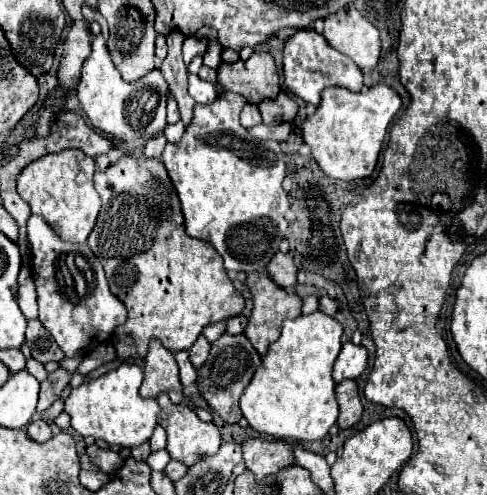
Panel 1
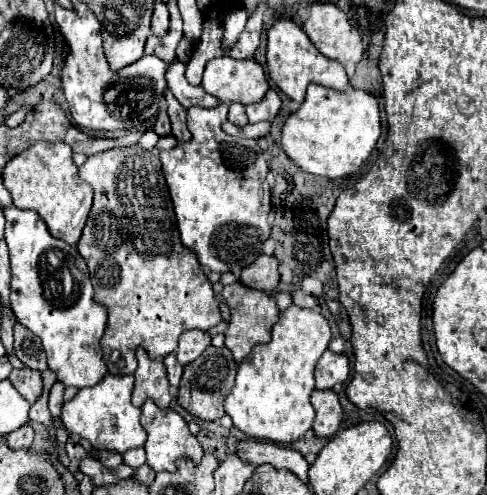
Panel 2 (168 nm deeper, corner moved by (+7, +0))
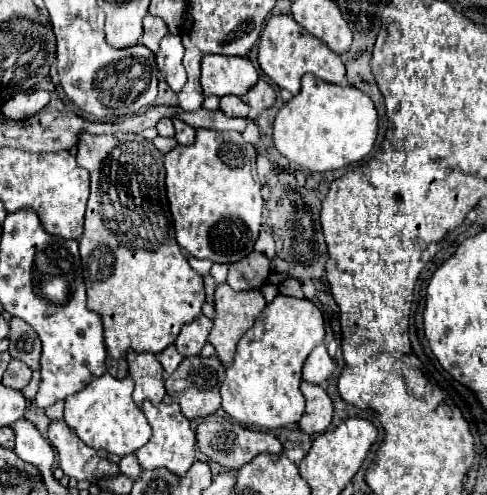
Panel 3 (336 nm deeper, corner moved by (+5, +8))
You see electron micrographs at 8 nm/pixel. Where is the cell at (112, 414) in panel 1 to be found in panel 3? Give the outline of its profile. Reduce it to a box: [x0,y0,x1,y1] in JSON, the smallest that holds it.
[64,372,152,456]

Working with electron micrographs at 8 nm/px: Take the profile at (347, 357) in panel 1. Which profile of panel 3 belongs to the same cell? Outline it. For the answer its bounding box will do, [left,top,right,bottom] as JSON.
[302,344,336,384]

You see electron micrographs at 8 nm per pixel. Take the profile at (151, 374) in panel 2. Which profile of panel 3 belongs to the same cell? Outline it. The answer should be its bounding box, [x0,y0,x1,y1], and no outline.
[128,350,166,406]

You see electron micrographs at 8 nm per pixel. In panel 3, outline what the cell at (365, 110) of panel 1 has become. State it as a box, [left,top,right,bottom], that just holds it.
[274,74,378,172]

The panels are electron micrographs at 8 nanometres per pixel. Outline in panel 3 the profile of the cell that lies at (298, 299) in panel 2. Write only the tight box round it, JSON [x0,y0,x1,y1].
[278,278,304,298]

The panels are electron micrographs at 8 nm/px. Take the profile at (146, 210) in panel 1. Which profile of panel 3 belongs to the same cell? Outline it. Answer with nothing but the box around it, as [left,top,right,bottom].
[78,132,204,378]

